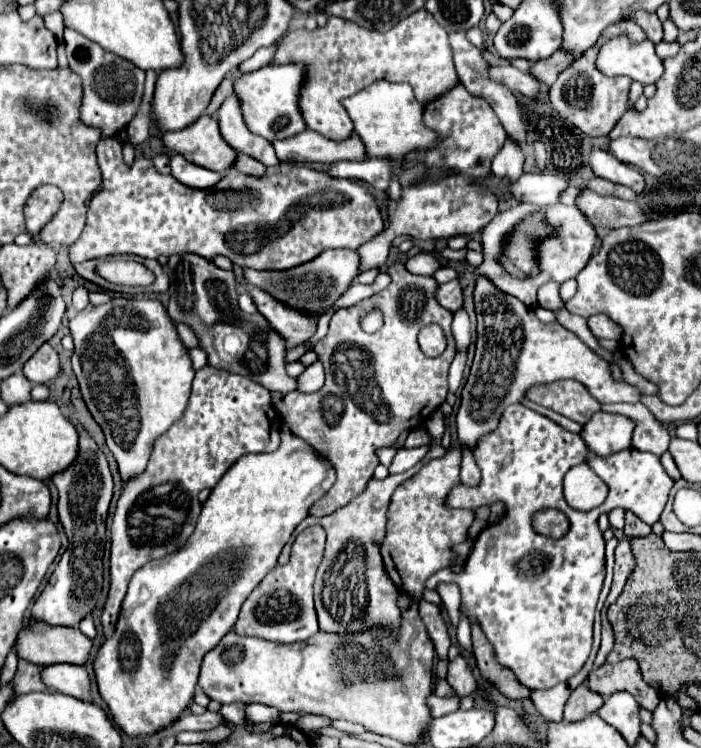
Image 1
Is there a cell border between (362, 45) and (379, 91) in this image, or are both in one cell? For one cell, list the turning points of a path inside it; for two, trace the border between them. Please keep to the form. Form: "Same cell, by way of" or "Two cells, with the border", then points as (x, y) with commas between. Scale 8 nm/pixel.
Two cells, with the border (352, 120), (348, 111), (344, 108), (342, 100), (361, 92), (363, 89), (374, 84), (374, 82), (379, 82), (380, 80), (410, 84), (418, 102)

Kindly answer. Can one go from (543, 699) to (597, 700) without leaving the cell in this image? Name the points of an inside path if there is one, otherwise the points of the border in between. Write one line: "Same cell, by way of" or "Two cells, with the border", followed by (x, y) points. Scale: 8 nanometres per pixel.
Two cells, with the border (563, 721), (563, 711), (568, 698), (570, 698), (572, 692), (578, 686), (585, 682)

